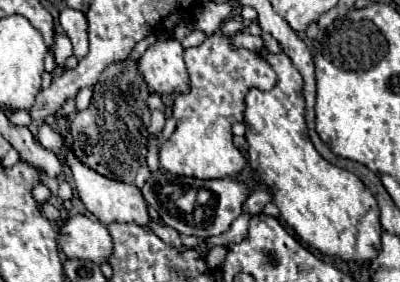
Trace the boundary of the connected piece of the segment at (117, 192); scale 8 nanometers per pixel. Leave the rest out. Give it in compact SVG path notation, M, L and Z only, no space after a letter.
M43 123L37 131L37 141L47 149L47 151L53 151L55 155L59 155L71 169L73 173L73 183L75 183L75 189L85 205L87 211L91 211L101 223L109 225L113 221L119 221L119 223L137 223L137 225L149 225L149 213L147 213L147 203L141 195L141 191L133 185L127 185L127 183L121 183L121 181L115 181L115 179L109 179L93 169L89 169L87 165L83 165L79 161L79 157L67 147L67 141L65 137L51 125L51 123Z

